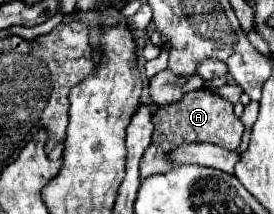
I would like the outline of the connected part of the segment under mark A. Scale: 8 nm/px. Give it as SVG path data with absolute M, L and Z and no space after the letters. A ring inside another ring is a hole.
M208 88L188 92L180 102L158 108L152 114L152 122L154 122L152 144L148 146L148 150L144 152L142 162L140 162L142 178L148 178L150 174L162 174L162 172L166 174L166 170L172 170L174 164L168 160L168 154L182 144L210 142L210 144L222 146L226 150L236 150L242 140L242 132L244 132L242 122L234 116L232 104ZM226 138L230 138L230 140L226 140Z

